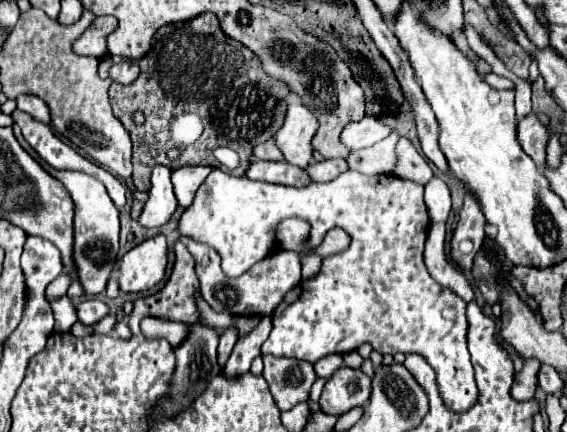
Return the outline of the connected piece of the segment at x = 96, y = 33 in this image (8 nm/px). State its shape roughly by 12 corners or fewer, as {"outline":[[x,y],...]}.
{"outline":[[96,17],[74,41],[78,55],[106,57],[106,37],[118,27],[116,17]]}

